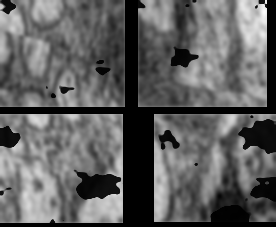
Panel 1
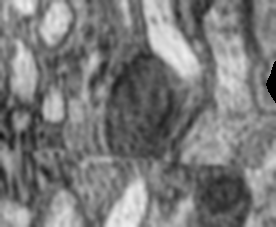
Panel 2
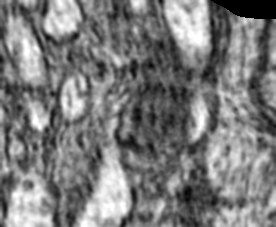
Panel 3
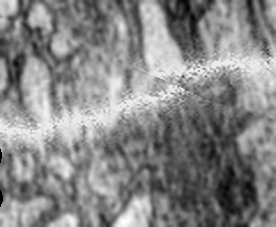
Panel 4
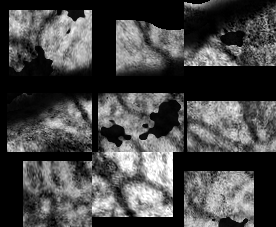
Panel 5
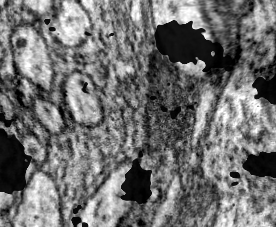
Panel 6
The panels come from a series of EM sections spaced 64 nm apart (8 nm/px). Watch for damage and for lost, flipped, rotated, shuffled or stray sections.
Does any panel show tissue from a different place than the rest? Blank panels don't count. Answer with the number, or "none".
5

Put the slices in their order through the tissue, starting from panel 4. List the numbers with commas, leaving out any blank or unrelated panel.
4, 2, 6, 3, 1

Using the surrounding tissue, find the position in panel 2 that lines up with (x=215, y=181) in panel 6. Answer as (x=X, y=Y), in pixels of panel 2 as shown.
(x=239, y=175)

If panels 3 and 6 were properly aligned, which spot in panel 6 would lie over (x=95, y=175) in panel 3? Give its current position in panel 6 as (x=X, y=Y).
(x=105, y=176)

